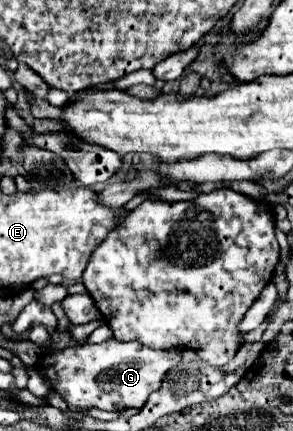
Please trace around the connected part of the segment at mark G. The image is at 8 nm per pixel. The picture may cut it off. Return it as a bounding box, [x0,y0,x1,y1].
[40,337,180,411]

